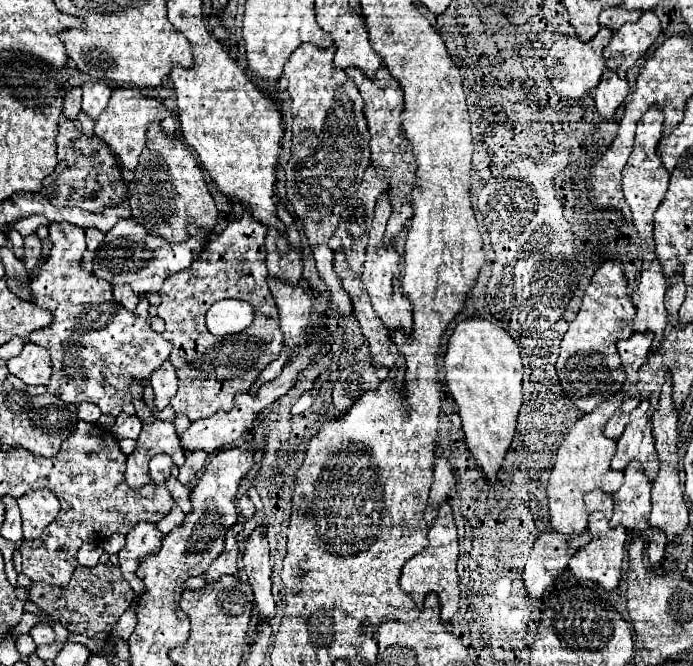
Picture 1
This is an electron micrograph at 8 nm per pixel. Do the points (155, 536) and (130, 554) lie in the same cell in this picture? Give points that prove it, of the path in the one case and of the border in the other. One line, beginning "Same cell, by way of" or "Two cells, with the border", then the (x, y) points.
Same cell, by way of (140, 549), (131, 554)

